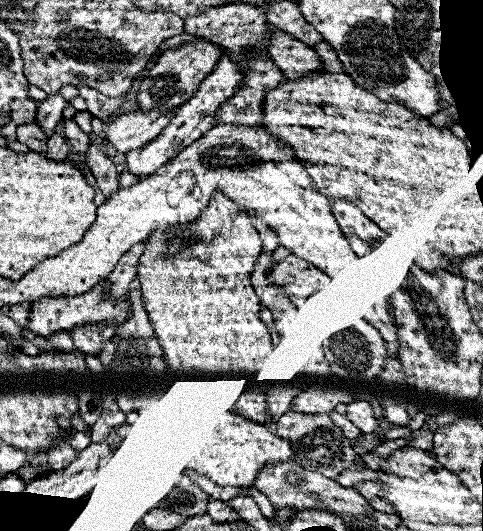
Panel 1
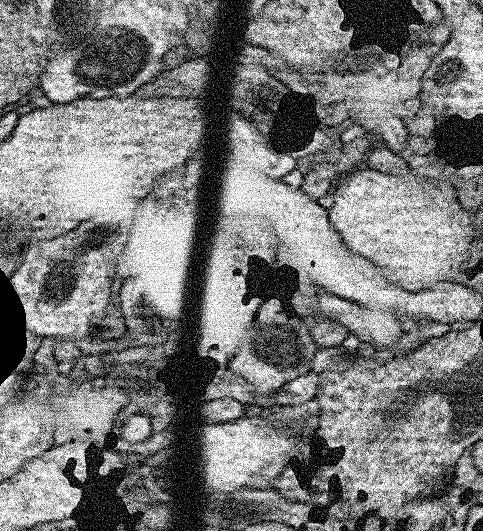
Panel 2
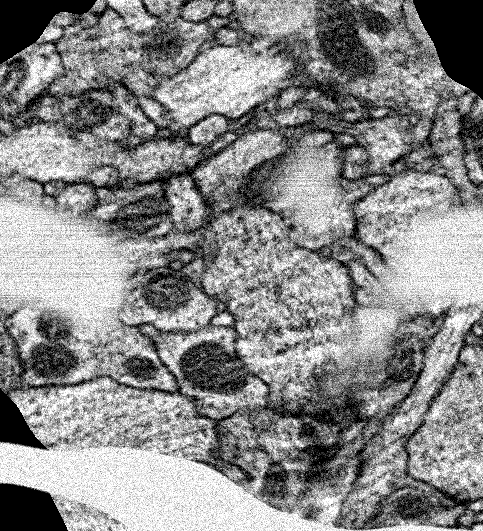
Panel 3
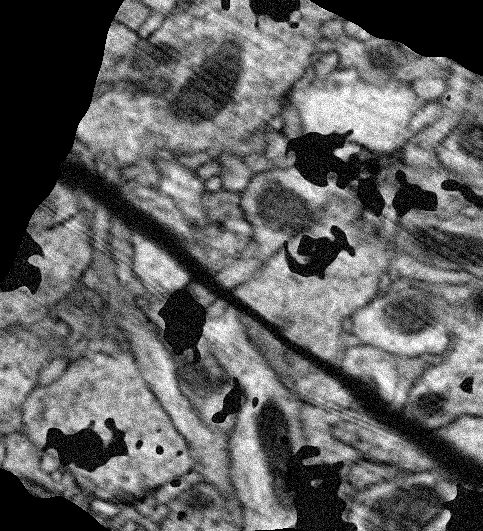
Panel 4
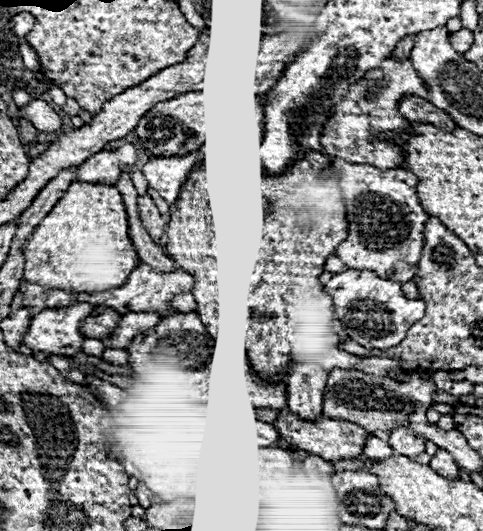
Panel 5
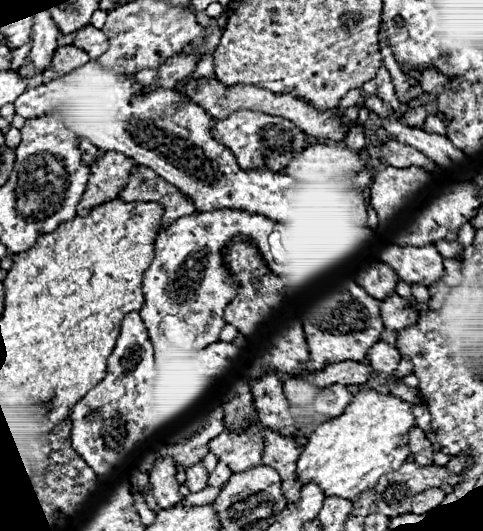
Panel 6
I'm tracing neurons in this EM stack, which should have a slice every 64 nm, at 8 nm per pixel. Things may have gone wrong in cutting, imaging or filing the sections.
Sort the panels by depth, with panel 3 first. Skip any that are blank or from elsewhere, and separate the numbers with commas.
3, 5, 4, 6, 2, 1

